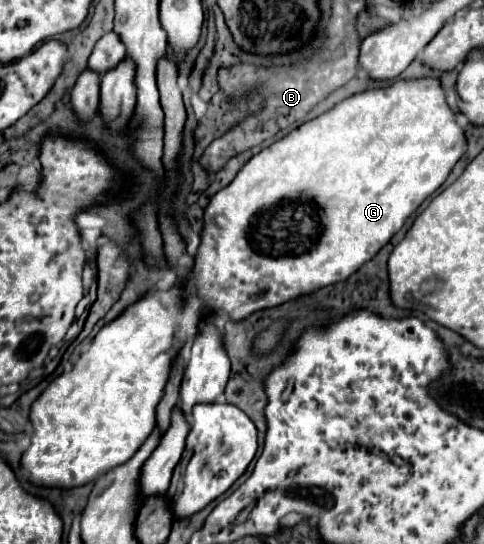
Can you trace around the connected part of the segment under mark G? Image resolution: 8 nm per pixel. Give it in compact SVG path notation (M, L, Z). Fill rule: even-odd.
M428 77L428 79L414 79L414 81L396 81L392 87L372 89L372 91L358 93L358 95L354 95L350 99L344 99L336 107L326 111L324 115L320 115L320 117L316 117L312 121L306 121L298 129L290 131L282 141L276 141L268 149L264 149L258 155L254 155L240 169L236 179L228 187L220 189L210 199L208 207L204 209L204 227L202 227L202 233L200 233L200 245L196 249L194 265L190 269L188 281L176 283L168 291L156 289L152 293L146 293L136 303L126 307L122 311L122 315L118 315L114 321L110 321L108 325L104 325L98 331L98 335L94 337L90 349L80 355L80 359L76 361L74 369L70 373L64 373L64 375L56 377L46 387L46 391L32 403L30 421L32 421L32 427L34 427L34 435L32 435L32 445L28 447L28 451L22 457L22 467L30 473L30 481L32 483L40 483L44 487L72 489L72 487L80 487L80 485L86 485L90 481L96 481L96 477L100 477L100 473L106 473L108 469L114 469L116 465L122 465L124 461L128 461L128 457L132 457L132 453L136 453L136 449L152 433L154 423L156 423L156 405L160 403L164 387L168 383L172 361L176 359L176 355L182 351L182 347L186 343L194 341L194 337L198 335L196 327L200 325L200 319L206 313L214 313L216 315L218 311L224 311L230 321L242 321L242 319L250 317L256 311L272 309L272 307L278 307L278 305L282 305L286 301L292 301L292 299L296 299L300 295L314 293L316 289L322 289L326 285L334 285L338 281L346 281L352 273L356 273L360 269L360 265L370 261L392 239L392 235L402 229L402 225L410 217L410 213L414 213L422 205L422 201L428 195L432 195L446 181L448 173L452 171L452 167L456 165L456 161L462 157L464 151L466 151L464 133L454 121L454 113L452 113L452 109L446 103L446 97L444 97L444 91L440 87L440 81L434 79L434 77ZM212 289L214 289L214 301L208 299L208 295L212 295L210 293Z

